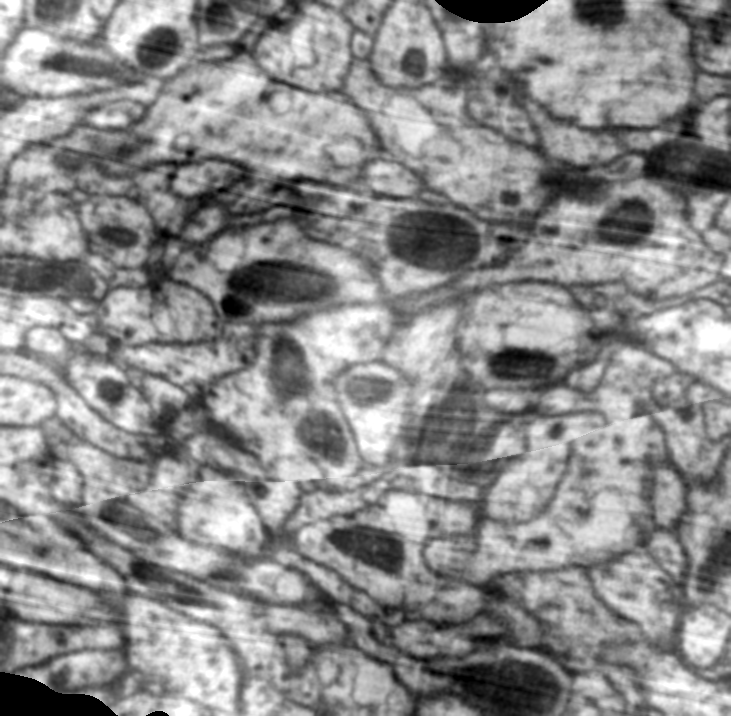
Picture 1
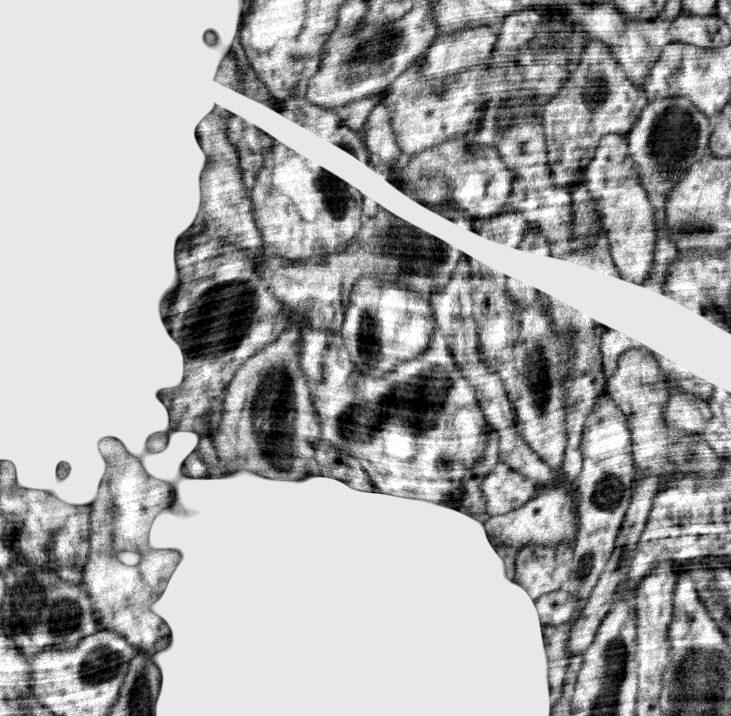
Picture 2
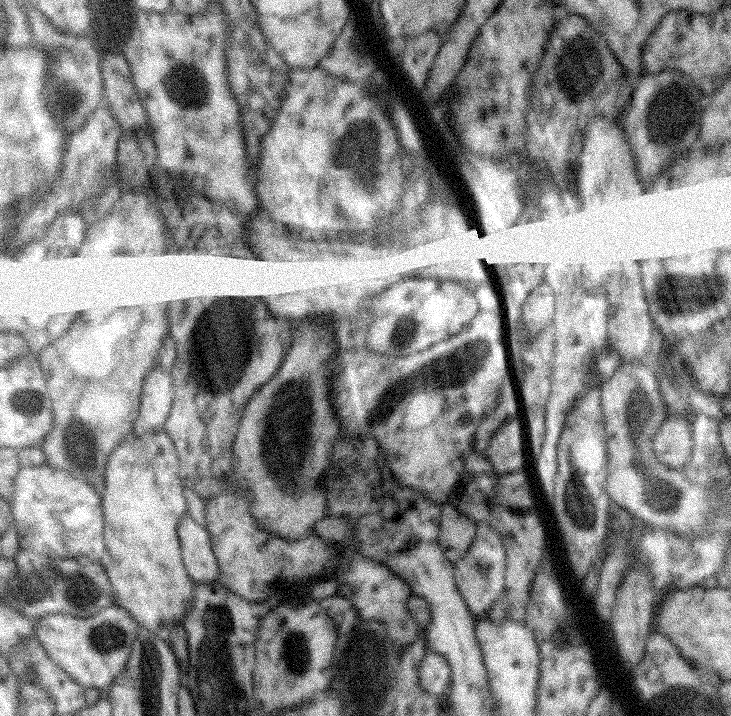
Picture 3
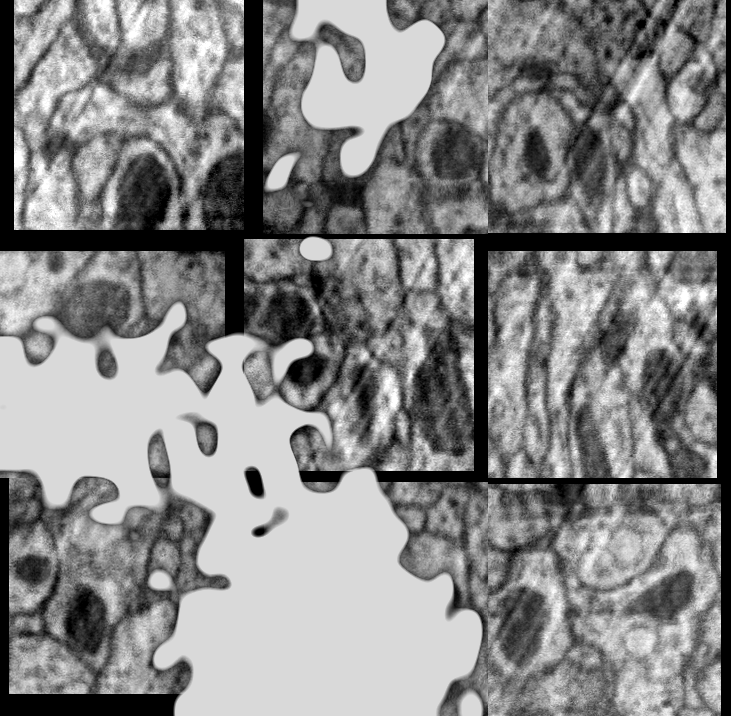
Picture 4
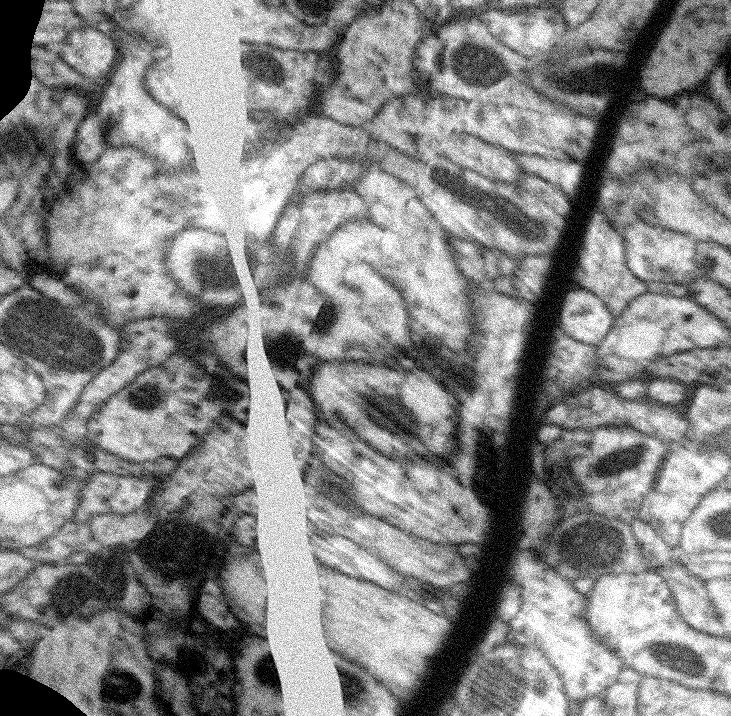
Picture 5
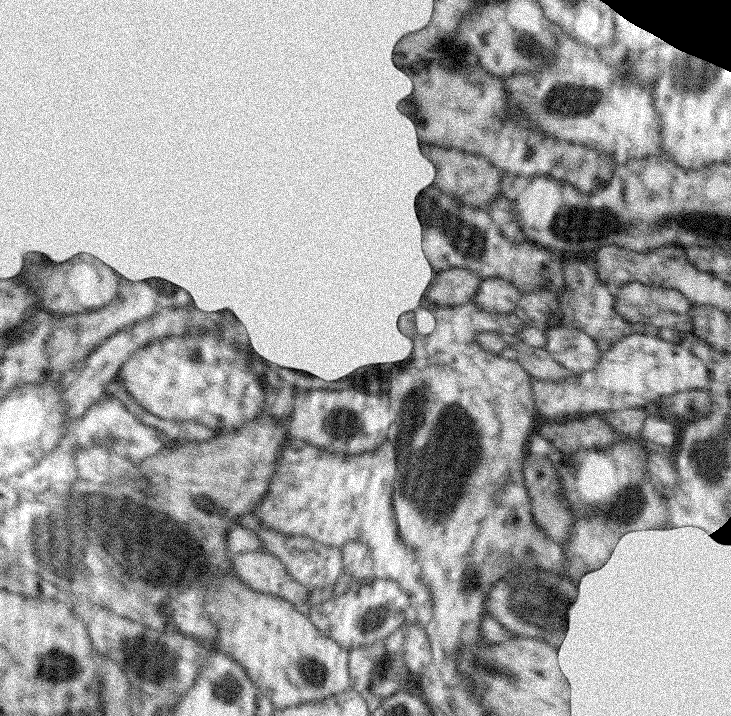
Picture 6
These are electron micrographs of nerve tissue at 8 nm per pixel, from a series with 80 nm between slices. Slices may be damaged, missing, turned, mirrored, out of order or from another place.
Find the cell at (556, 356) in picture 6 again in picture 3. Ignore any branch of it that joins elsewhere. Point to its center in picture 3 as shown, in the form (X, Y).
(480, 578)

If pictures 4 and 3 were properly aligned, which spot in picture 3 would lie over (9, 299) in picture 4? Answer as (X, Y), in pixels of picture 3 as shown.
(297, 25)

